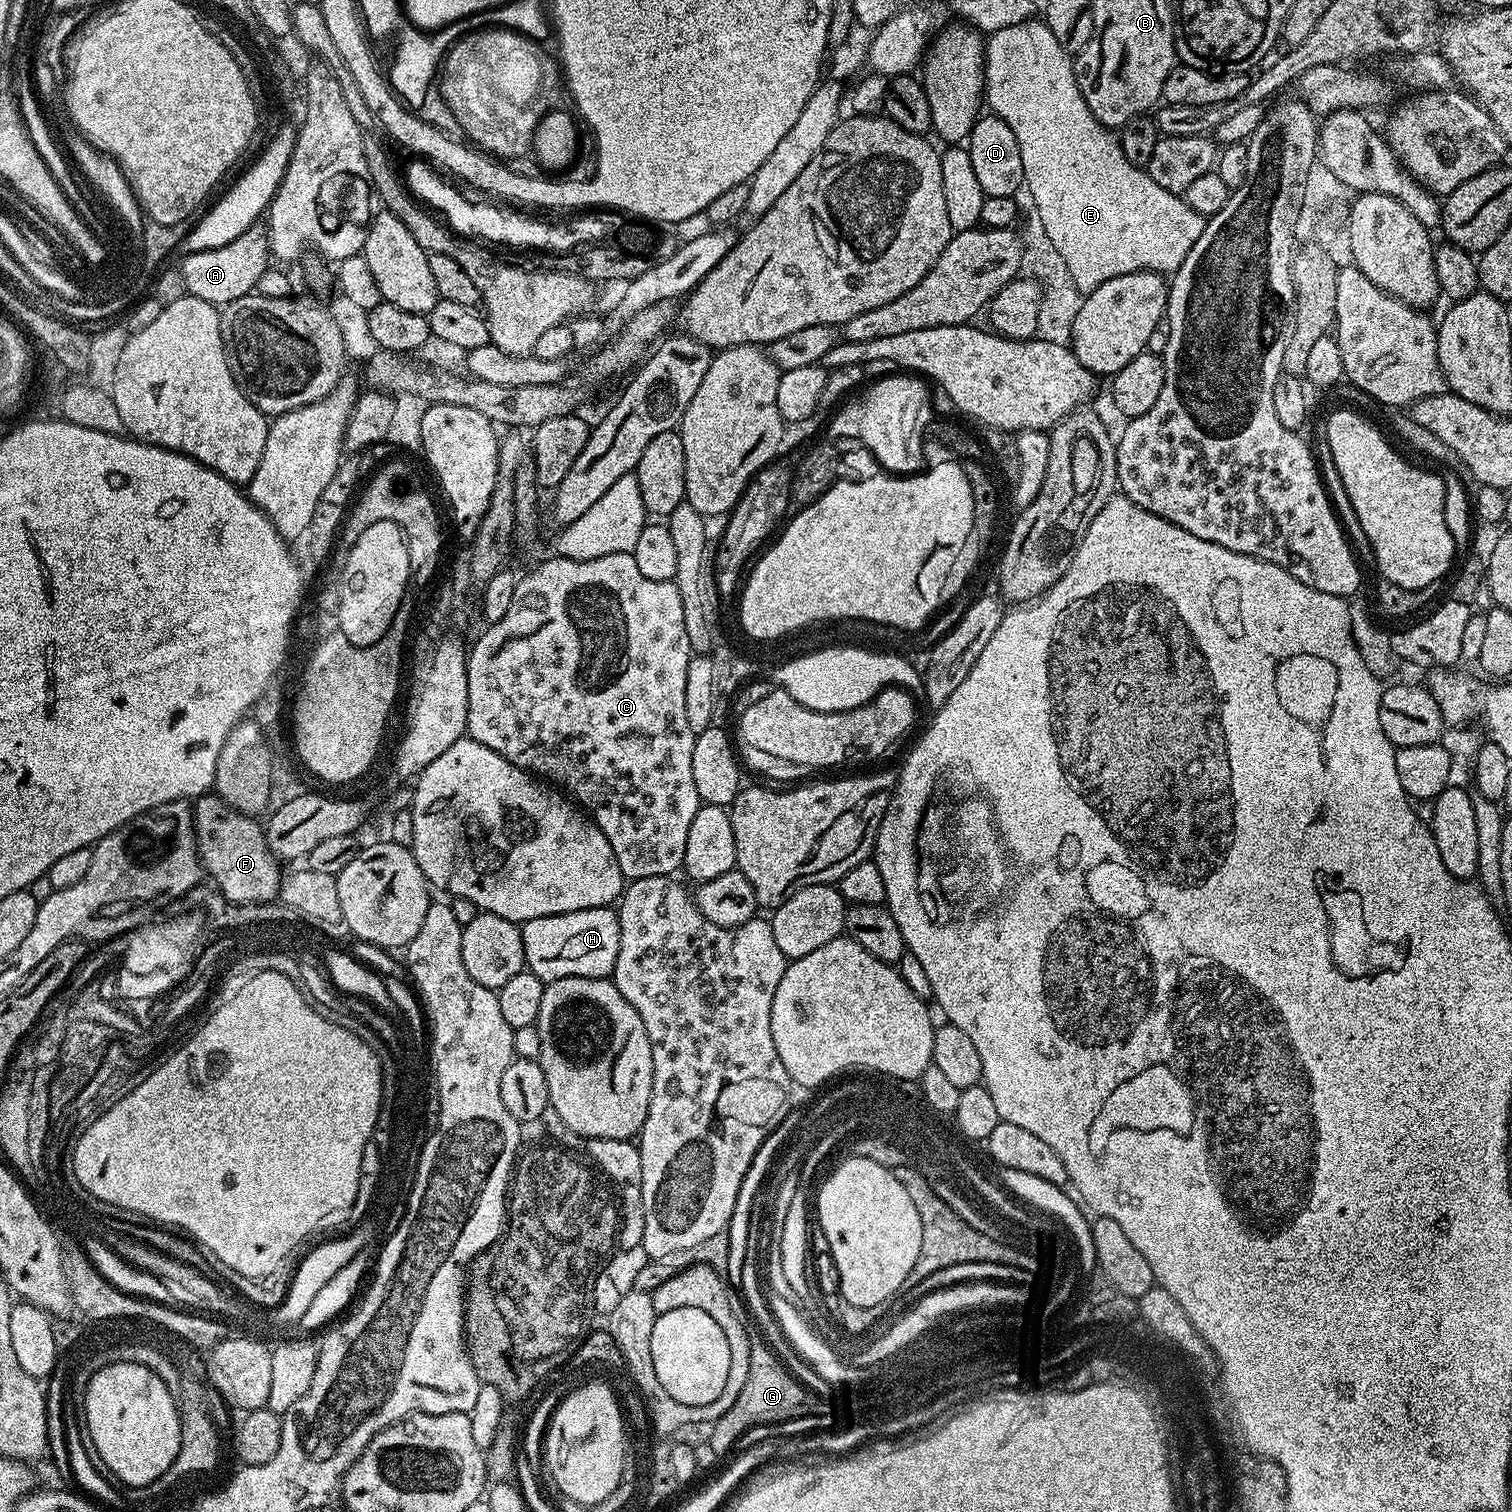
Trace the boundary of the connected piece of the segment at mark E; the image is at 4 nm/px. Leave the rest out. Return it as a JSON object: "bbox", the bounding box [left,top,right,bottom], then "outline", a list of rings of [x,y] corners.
{"bbox":[984,18,1206,294],"outline":[[[1036,18],[1028,19],[1024,24],[1009,26],[987,37],[984,46],[984,95],[987,107],[992,107],[989,108],[991,115],[1002,118],[1002,122],[1006,122],[1006,126],[1010,126],[1010,130],[1014,130],[1014,138],[1018,138],[1018,150],[1022,150],[1022,170],[1024,171],[1026,192],[1032,195],[1031,207],[1038,217],[1042,218],[1043,229],[1046,230],[1047,237],[1054,242],[1055,249],[1062,254],[1069,275],[1080,292],[1083,294],[1093,292],[1102,282],[1110,282],[1110,278],[1118,278],[1122,274],[1145,270],[1171,274],[1180,269],[1186,254],[1190,254],[1194,242],[1198,242],[1198,238],[1202,234],[1206,223],[1205,217],[1198,215],[1184,200],[1183,195],[1170,190],[1162,190],[1162,186],[1158,186],[1158,182],[1154,182],[1154,178],[1150,178],[1147,170],[1134,166],[1130,162],[1130,158],[1126,158],[1126,154],[1122,154],[1119,139],[1107,126],[1098,122],[1098,118],[1094,118],[1094,114],[1090,114],[1090,106],[1086,106],[1086,102],[1078,90],[1073,57],[1065,48],[1058,46],[1058,38],[1054,38],[1054,34],[1050,34],[1047,24]]]}

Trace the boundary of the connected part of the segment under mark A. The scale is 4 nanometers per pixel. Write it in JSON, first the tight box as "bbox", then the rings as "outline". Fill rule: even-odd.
{"bbox":[178,222,270,306],"outline":[[[257,222],[226,246],[190,253],[181,260],[178,267],[185,279],[187,295],[223,306],[249,295],[255,289],[258,278],[262,278],[262,274],[270,267],[268,233],[263,223]]]}

